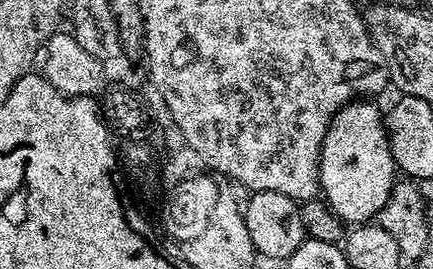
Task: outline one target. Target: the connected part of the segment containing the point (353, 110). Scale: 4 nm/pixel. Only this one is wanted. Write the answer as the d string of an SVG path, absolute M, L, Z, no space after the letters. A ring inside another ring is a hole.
M359 98L350 101L336 114L336 118L332 118L332 122L328 126L326 131L326 137L322 143L322 157L318 163L318 182L320 185L321 195L324 197L326 204L329 205L331 211L335 213L342 220L342 223L346 226L357 226L370 221L373 221L385 205L390 196L390 192L393 190L396 183L396 169L394 166L394 159L392 158L392 150L390 149L390 143L386 137L386 122L384 119L383 109L378 109L374 102L371 102L366 98Z

